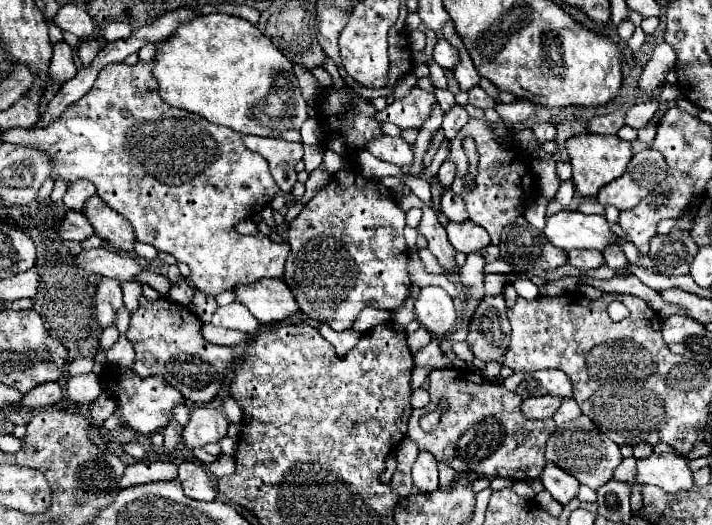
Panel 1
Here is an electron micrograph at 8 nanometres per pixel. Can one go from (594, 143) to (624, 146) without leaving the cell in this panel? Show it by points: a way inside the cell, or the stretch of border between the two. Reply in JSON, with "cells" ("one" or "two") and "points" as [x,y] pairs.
{"cells":"one","points":[[618,154]]}

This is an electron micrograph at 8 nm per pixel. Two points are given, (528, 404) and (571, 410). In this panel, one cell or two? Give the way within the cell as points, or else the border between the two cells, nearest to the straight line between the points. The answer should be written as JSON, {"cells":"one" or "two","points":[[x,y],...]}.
{"cells":"two","points":[[553,418],[553,415],[555,415],[555,413],[559,410],[559,407],[563,404],[564,398]]}

